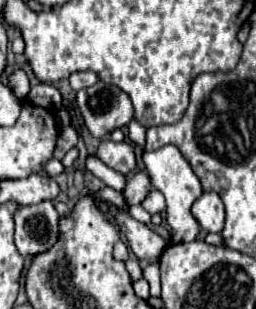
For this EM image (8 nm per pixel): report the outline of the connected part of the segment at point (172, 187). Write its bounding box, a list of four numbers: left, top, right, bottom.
[143,145,201,243]

